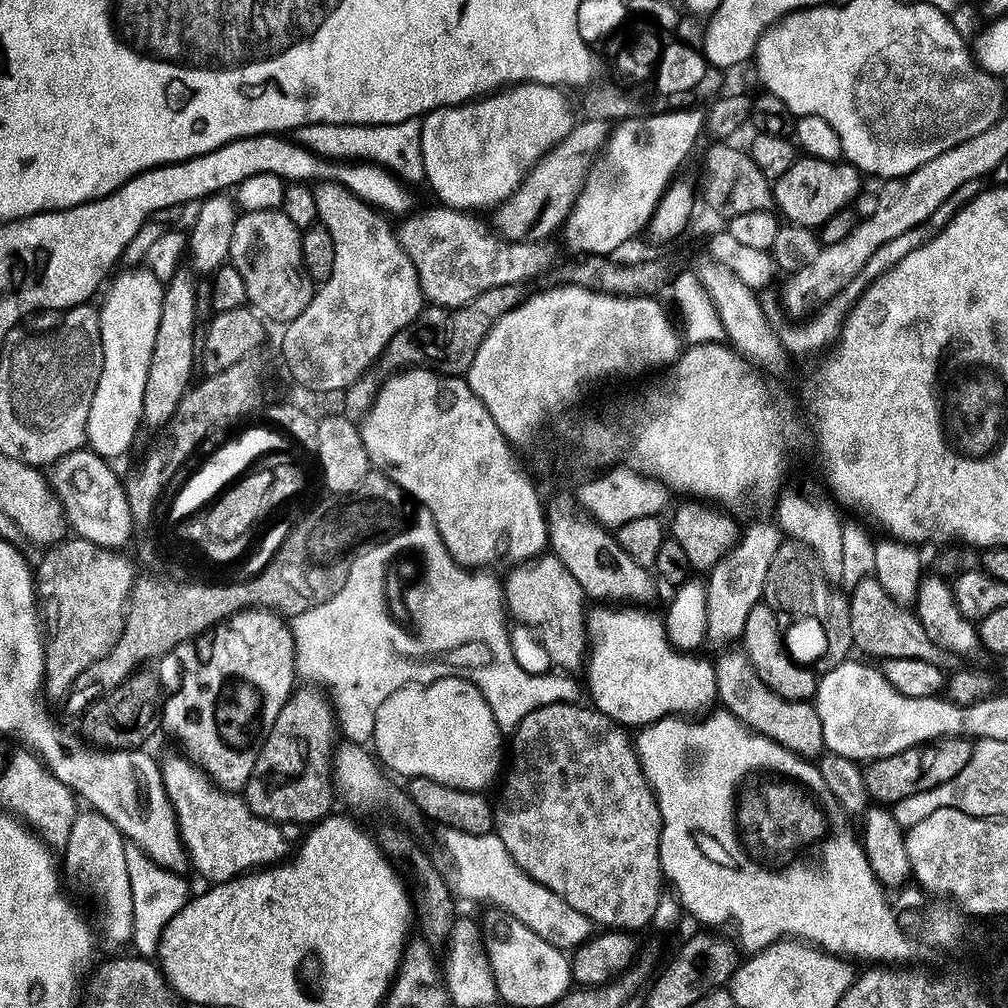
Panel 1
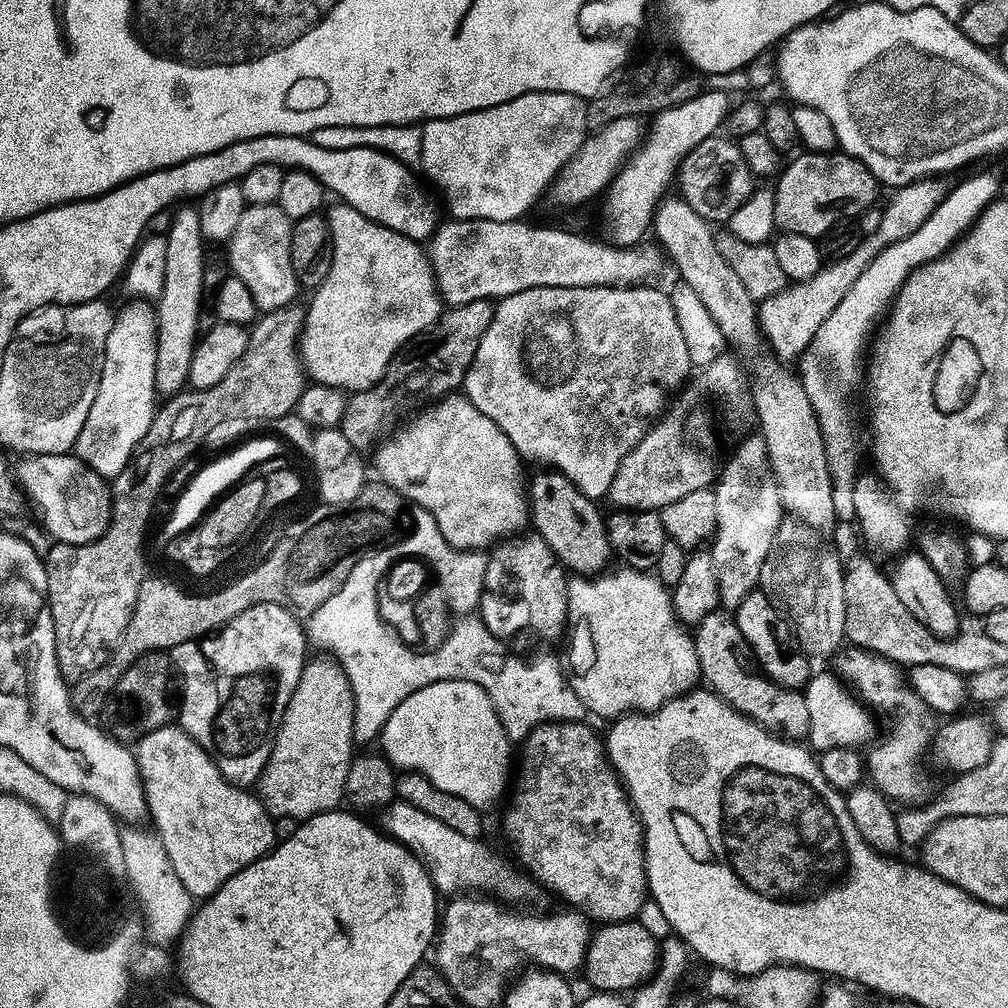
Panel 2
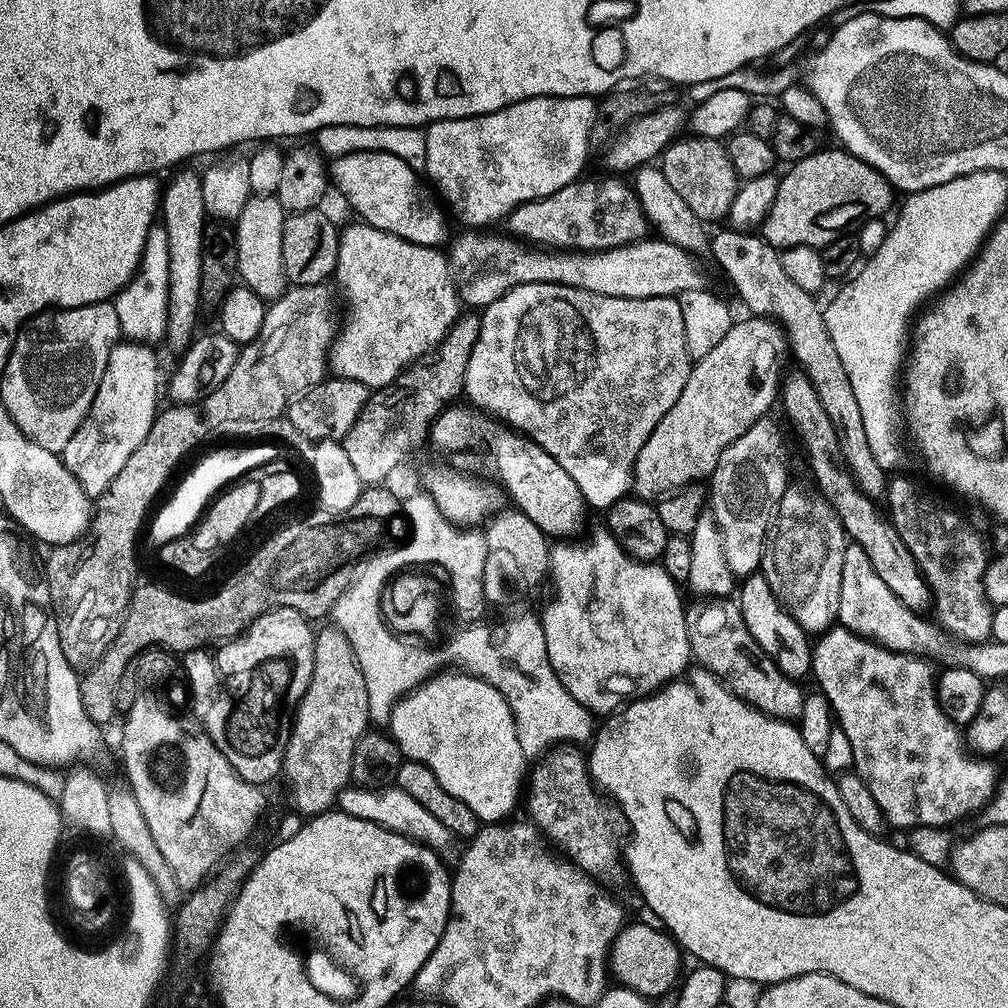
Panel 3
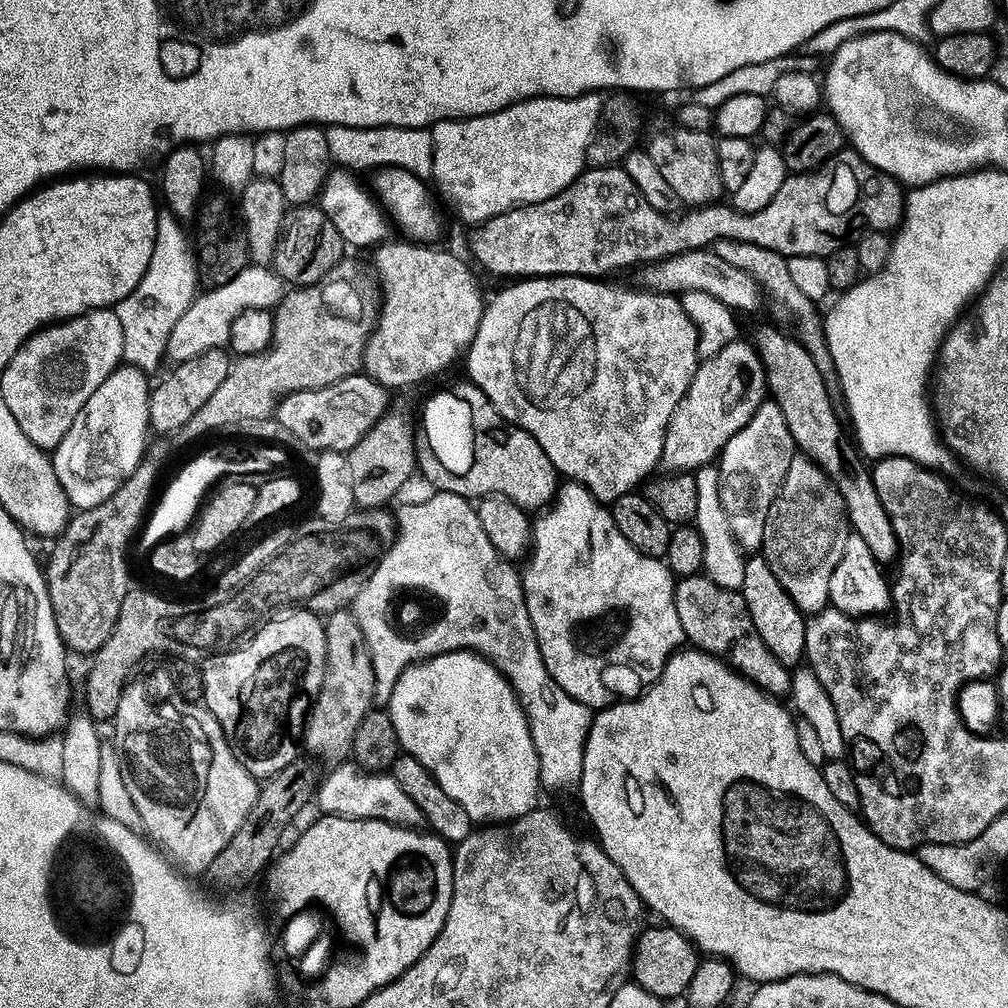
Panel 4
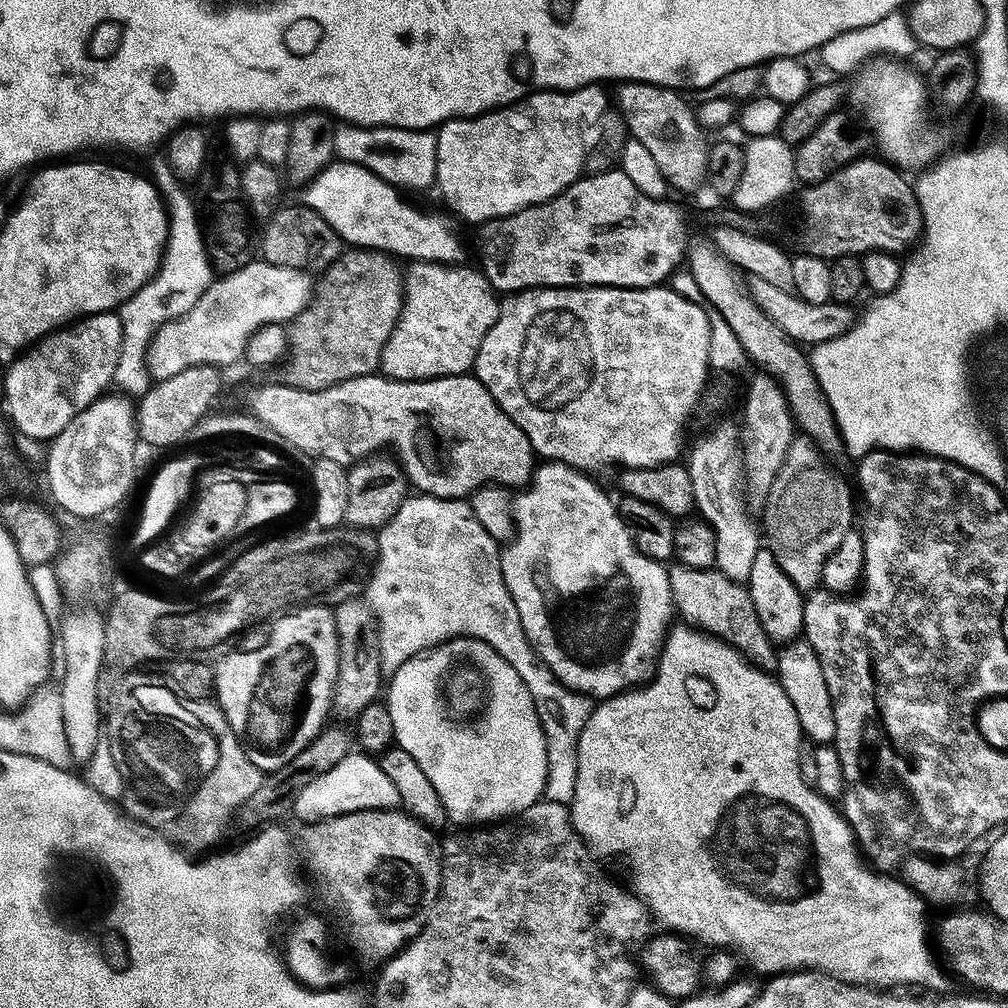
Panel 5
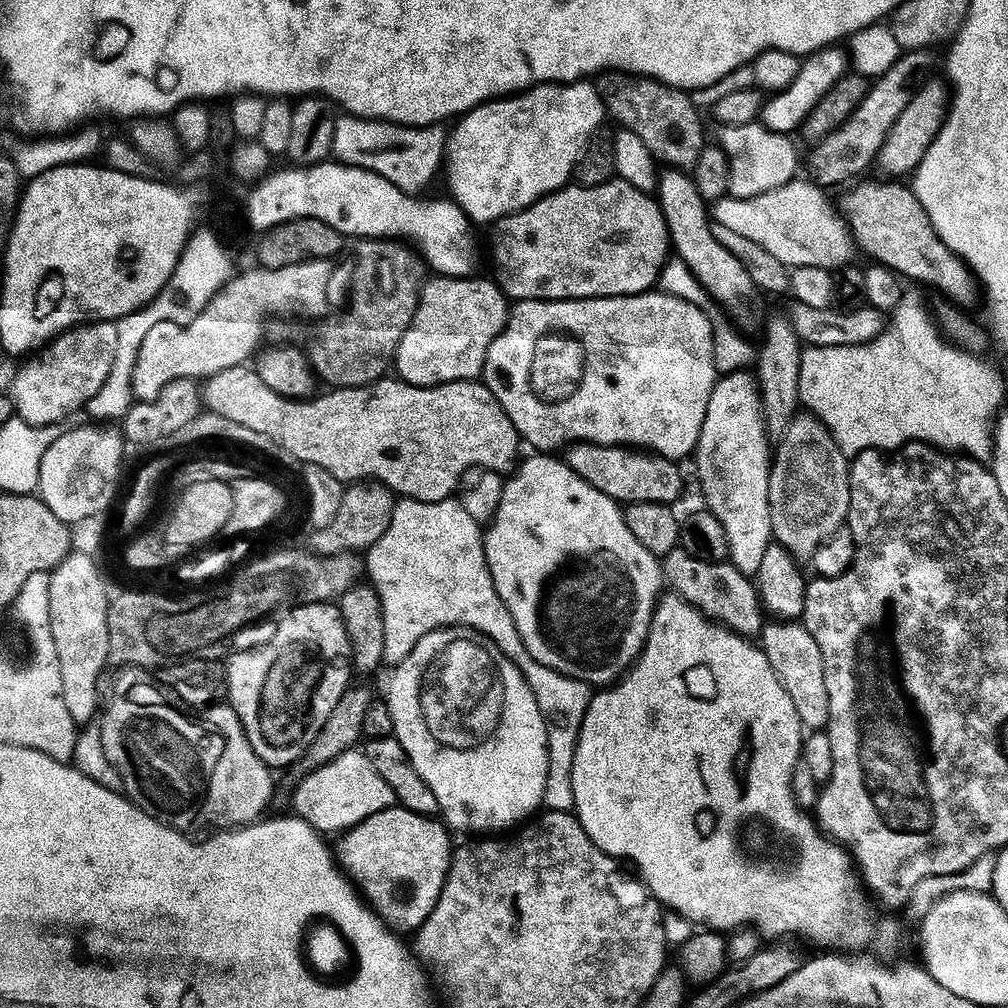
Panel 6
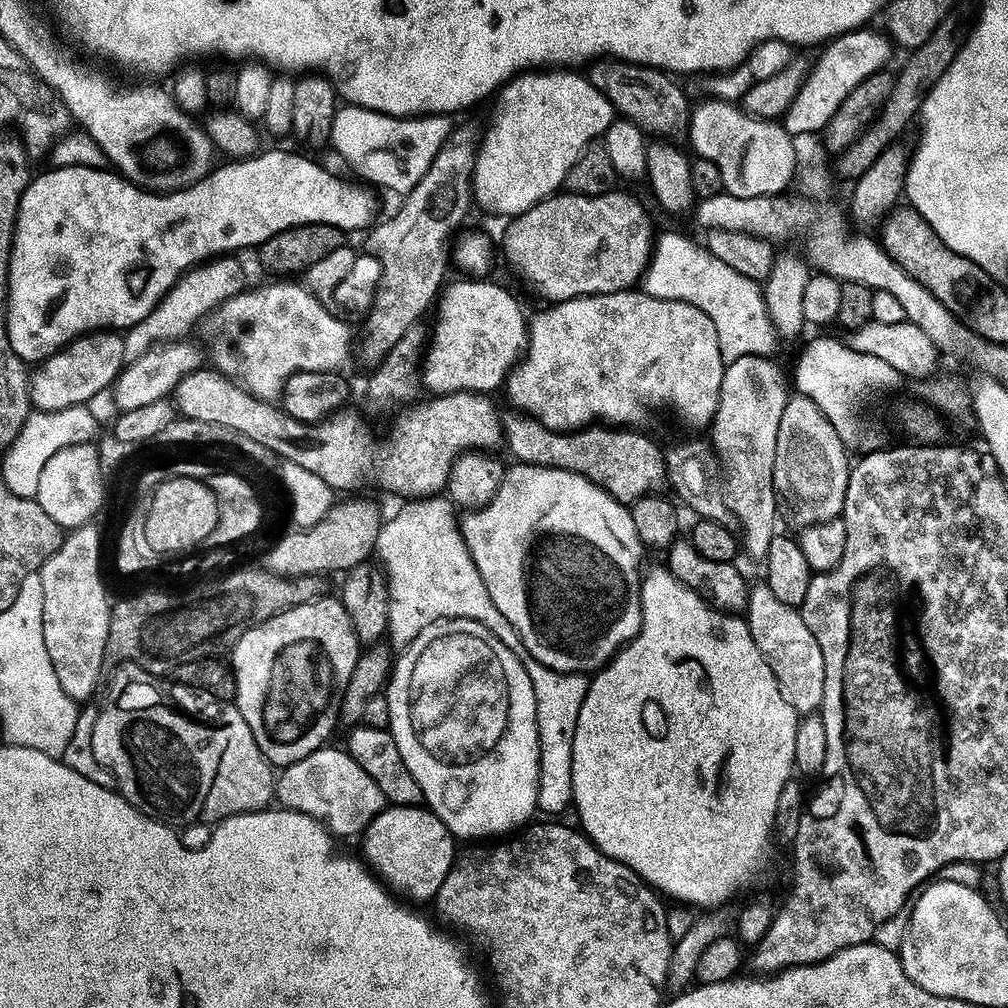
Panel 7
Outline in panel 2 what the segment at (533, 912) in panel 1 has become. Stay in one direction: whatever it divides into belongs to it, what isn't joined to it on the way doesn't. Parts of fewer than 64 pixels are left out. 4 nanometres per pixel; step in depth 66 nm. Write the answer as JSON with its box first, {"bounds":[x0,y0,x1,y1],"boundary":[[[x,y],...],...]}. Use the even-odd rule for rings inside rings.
{"bounds":[382,798,533,901],"boundary":[[[399,798],[385,807],[382,815],[384,815],[383,831],[400,844],[405,844],[411,852],[423,860],[432,875],[432,883],[435,884],[437,893],[491,894],[505,901],[524,900],[531,894],[533,881],[523,871],[515,872],[494,849],[484,845],[483,839],[466,838],[466,834],[450,830],[450,826],[438,822],[438,818],[430,818],[430,814],[418,810],[418,806],[410,806]]]}

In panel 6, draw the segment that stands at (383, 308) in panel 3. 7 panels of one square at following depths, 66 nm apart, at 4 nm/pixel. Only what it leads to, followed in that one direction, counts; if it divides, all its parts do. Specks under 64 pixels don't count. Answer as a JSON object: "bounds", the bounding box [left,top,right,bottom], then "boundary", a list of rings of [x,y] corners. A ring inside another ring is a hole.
{"bounds":[394,275,510,388],"boundary":[[[433,275],[420,292],[420,301],[410,326],[402,334],[394,357],[394,372],[405,384],[431,388],[434,384],[449,384],[455,380],[475,380],[484,371],[484,359],[490,342],[504,329],[510,311],[509,301],[491,279]]]}

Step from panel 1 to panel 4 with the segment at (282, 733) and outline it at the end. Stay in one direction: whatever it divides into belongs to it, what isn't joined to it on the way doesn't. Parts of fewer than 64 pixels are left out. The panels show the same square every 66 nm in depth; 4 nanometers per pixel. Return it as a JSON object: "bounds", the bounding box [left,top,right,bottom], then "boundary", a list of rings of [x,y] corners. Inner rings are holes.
{"bounds":[302,610,376,766],"boundary":[[[341,610],[327,613],[324,620],[324,633],[326,634],[326,674],[322,678],[322,690],[318,698],[312,702],[312,711],[308,713],[308,718],[304,721],[302,748],[303,751],[305,748],[309,752],[307,753],[309,757],[321,756],[328,766],[336,766],[349,759],[354,736],[358,733],[358,726],[362,725],[362,720],[374,708],[376,679],[370,650],[366,646],[362,628],[358,626],[356,616],[352,611]]]}

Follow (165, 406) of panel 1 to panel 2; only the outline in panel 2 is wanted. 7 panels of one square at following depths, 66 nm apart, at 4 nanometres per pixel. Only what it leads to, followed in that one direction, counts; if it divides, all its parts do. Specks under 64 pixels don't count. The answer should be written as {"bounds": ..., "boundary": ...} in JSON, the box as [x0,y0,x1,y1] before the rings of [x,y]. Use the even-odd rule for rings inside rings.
{"bounds":[154,207,206,398],"boundary":[[[195,207],[180,208],[172,216],[172,225],[166,233],[166,274],[162,278],[162,290],[155,301],[157,357],[154,361],[155,391],[161,397],[171,398],[185,391],[190,374],[190,358],[198,343],[200,328],[200,303],[204,300],[204,247],[206,241],[200,225],[200,213]]]}

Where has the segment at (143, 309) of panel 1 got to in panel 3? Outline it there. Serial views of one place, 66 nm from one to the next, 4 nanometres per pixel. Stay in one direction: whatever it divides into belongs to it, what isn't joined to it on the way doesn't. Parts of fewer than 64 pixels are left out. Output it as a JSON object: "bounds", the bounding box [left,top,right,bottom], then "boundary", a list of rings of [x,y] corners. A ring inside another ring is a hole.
{"bounds":[60,342,158,498],"boundary":[[[118,342],[112,348],[91,410],[60,454],[84,492],[93,498],[98,498],[126,466],[158,415],[158,364],[153,352],[139,342]]]}

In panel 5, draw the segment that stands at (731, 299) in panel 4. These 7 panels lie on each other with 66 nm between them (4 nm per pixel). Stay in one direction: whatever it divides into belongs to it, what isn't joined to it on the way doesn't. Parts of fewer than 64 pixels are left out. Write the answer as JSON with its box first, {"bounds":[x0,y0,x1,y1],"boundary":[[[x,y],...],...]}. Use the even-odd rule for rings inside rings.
{"bounds":[746,275,857,346],"boundary":[[[757,275],[748,276],[746,280],[748,292],[768,318],[773,319],[782,330],[786,331],[788,337],[804,346],[822,346],[840,337],[846,330],[853,327],[856,322],[857,311],[849,303],[840,303],[833,300],[826,303],[806,302],[793,291],[774,286],[767,282],[766,278],[758,278]]]}

